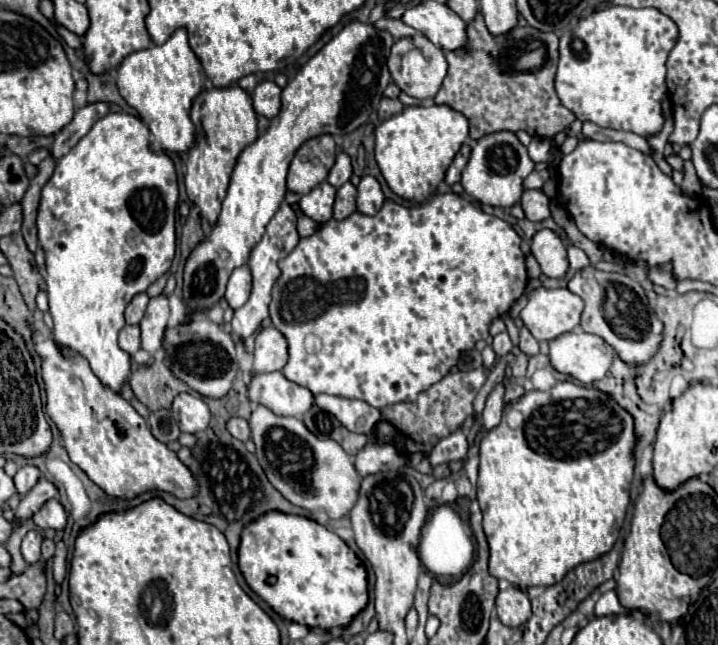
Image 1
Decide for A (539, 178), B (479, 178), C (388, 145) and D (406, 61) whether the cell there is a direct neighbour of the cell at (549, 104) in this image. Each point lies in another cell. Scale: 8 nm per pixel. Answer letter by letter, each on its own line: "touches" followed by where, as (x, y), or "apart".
A: apart
B: touches (493, 132)
C: touches (457, 111)
D: touches (445, 75)

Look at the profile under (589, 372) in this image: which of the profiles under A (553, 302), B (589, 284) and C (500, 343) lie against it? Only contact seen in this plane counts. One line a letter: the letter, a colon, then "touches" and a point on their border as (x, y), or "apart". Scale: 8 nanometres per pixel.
A: touches (564, 333)
B: touches (599, 337)
C: apart

